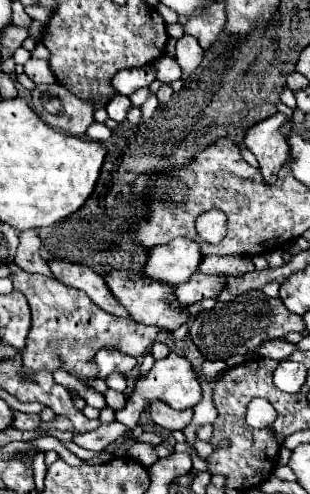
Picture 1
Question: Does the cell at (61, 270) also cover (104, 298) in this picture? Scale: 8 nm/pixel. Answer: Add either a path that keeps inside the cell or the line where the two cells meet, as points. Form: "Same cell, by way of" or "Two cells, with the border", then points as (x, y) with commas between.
Same cell, by way of (83, 283)

